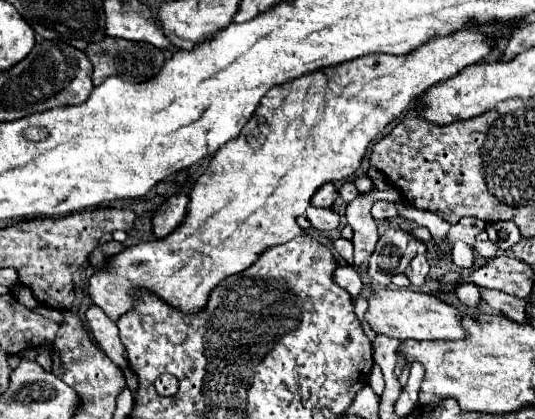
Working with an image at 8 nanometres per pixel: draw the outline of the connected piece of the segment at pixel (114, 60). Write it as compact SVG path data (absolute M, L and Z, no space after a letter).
M105 38L99 44L91 44L87 48L87 58L93 64L93 86L99 86L105 78L109 76L119 76L125 82L135 82L139 78L151 78L159 72L159 68L165 62L165 56L159 48L143 42L129 42L129 40L119 40L119 38Z

